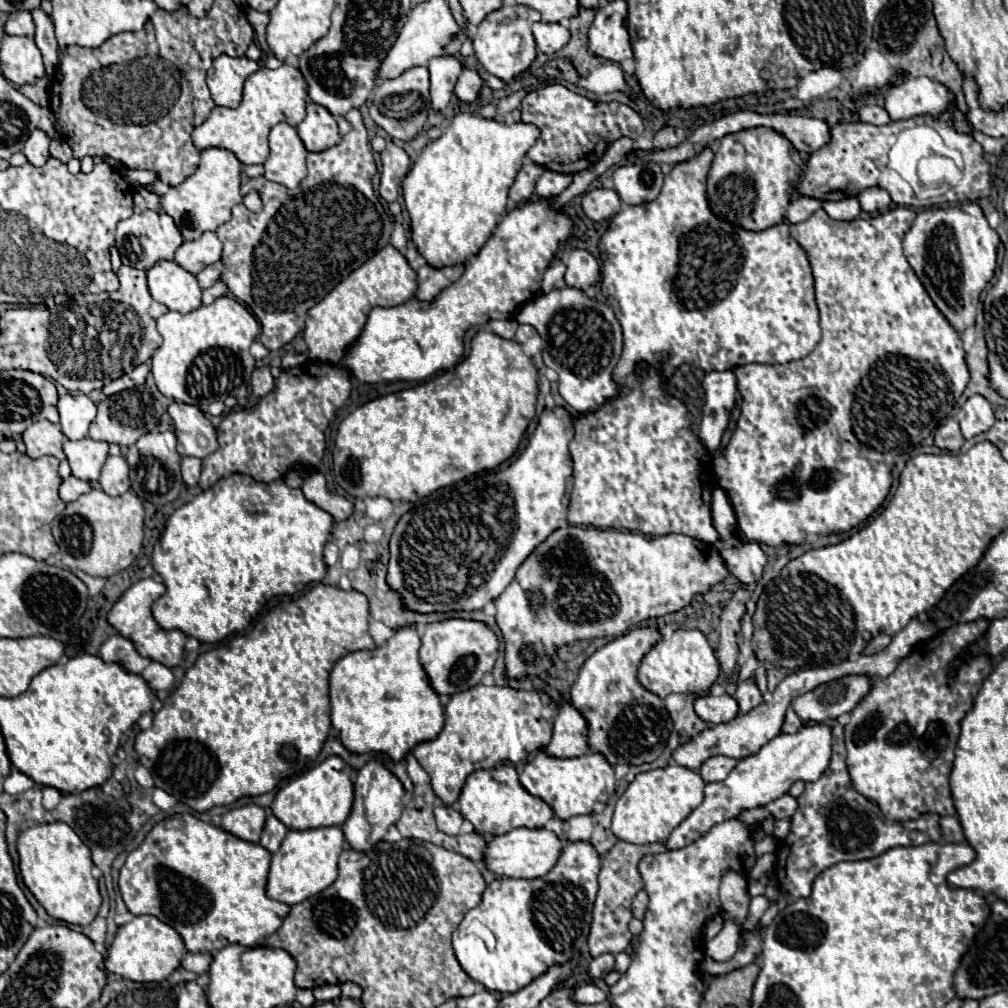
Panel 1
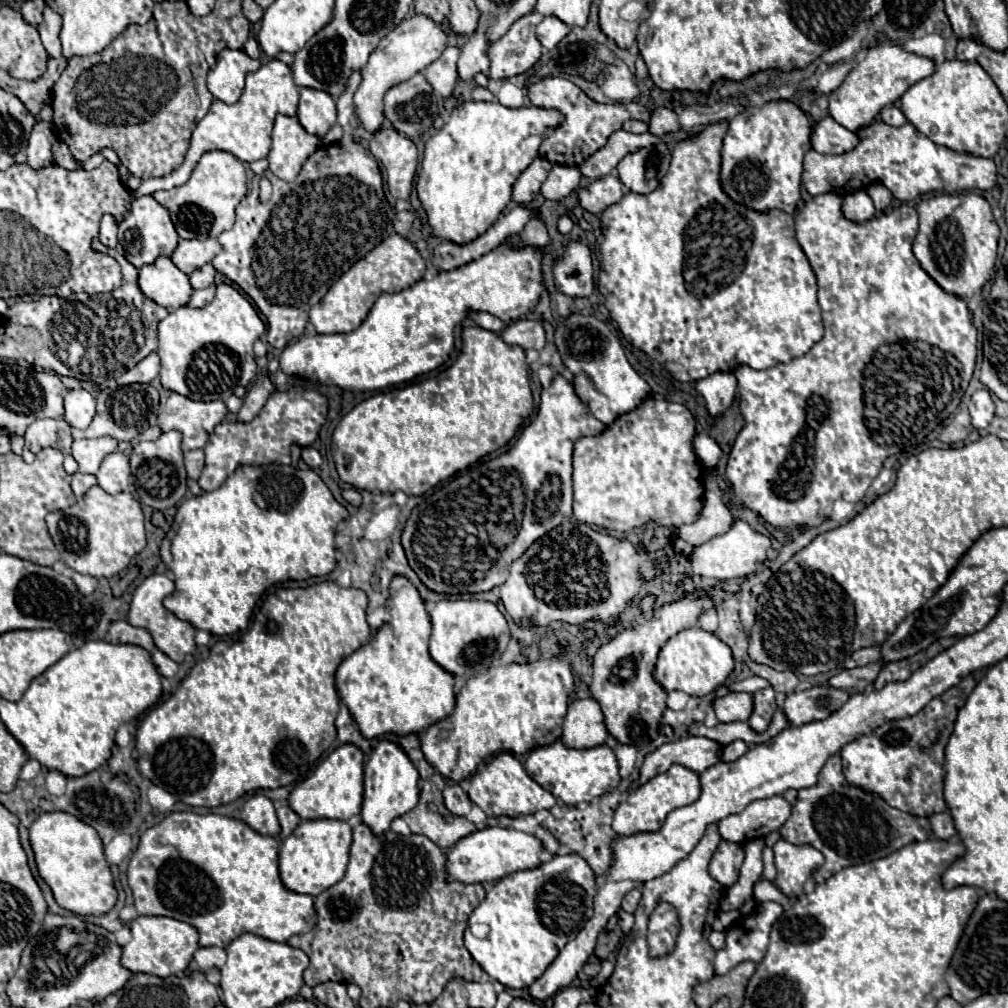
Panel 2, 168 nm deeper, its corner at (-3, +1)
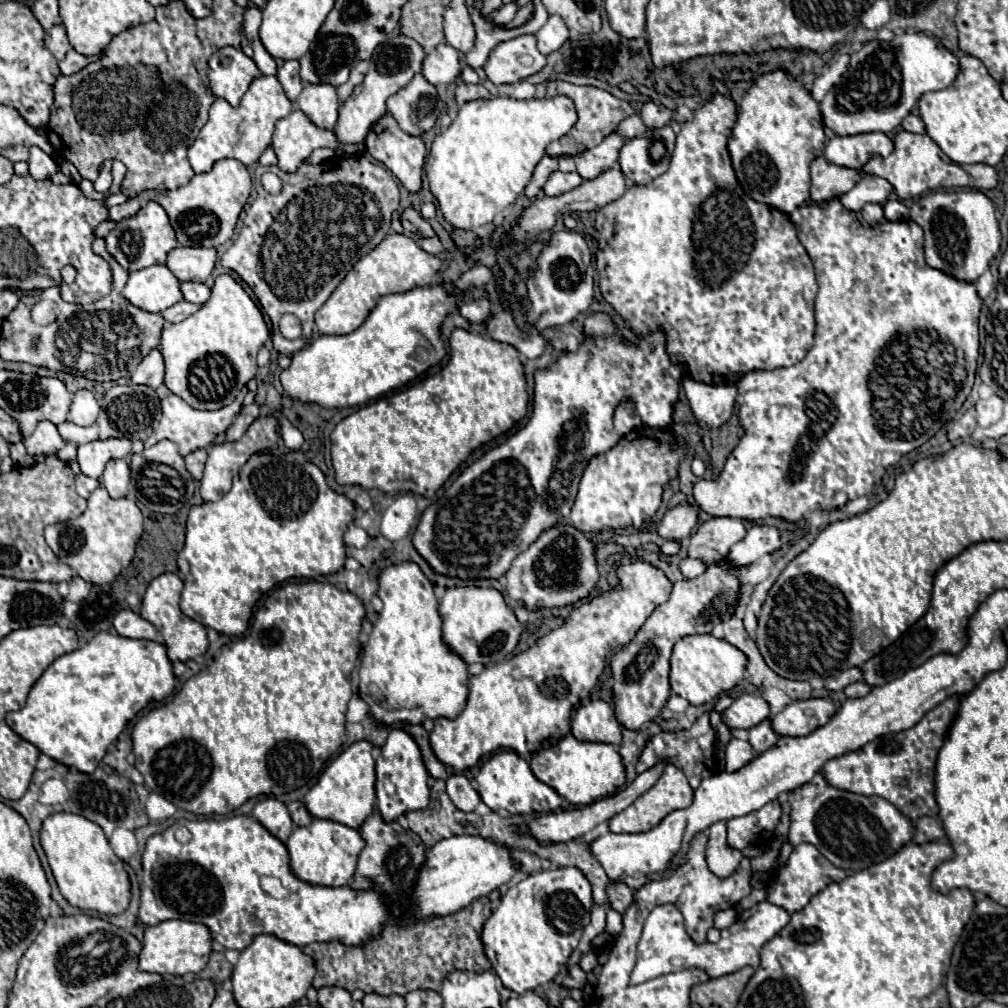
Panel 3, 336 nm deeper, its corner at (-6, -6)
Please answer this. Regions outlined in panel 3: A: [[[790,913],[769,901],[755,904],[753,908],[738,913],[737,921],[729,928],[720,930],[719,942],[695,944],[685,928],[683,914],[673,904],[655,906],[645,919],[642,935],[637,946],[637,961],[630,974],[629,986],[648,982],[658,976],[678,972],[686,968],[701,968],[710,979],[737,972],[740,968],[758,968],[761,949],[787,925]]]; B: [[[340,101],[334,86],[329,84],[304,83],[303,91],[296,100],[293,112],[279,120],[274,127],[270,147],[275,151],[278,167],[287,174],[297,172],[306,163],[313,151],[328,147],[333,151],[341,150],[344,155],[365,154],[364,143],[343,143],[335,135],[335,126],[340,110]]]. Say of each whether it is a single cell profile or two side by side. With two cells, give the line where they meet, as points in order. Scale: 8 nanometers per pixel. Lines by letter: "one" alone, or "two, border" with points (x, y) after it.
A: one
B: two, border (295, 106), (318, 127), (333, 131)

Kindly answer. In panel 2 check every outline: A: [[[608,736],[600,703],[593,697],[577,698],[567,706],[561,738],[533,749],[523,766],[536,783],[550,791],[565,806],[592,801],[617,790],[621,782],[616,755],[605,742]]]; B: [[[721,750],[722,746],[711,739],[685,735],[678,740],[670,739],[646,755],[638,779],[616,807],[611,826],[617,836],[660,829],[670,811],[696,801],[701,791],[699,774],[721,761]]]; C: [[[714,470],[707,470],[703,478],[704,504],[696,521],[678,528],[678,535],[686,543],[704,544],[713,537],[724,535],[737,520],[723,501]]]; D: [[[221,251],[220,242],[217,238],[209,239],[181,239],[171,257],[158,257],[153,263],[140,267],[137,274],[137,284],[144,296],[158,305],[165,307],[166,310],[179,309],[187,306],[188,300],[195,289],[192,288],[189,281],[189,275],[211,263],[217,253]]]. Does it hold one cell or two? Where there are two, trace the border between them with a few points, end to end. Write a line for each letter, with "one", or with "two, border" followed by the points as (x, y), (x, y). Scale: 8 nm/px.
A: two, border (561, 738), (565, 744), (572, 748), (588, 748), (605, 742)
B: two, border (698, 774), (686, 766), (672, 763), (663, 772), (656, 774), (626, 794)
C: one
D: two, border (170, 257), (178, 267), (188, 275)

